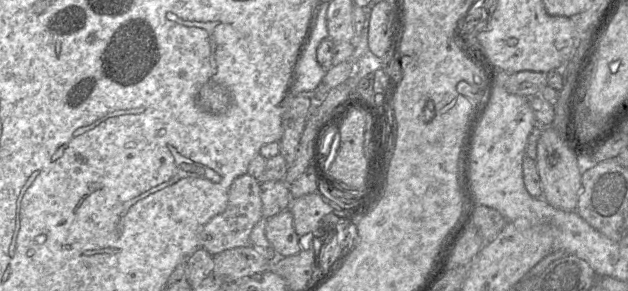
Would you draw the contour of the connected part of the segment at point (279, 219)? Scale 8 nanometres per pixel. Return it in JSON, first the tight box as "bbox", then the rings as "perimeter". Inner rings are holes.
{"bbox":[265,209,301,257],"perimeter":[[[289,209],[266,218],[265,235],[277,257],[288,257],[301,251],[300,238],[294,229],[294,219]]]}

